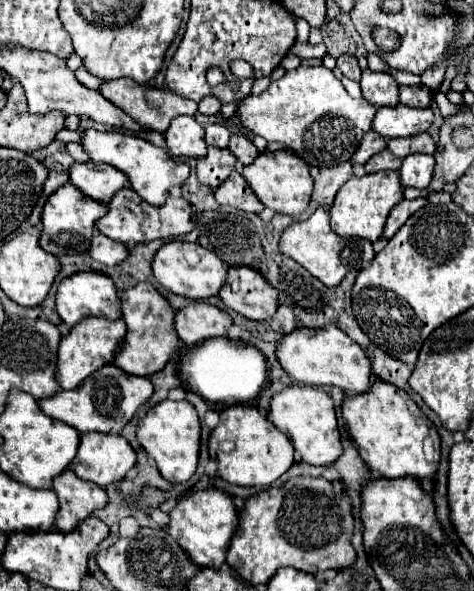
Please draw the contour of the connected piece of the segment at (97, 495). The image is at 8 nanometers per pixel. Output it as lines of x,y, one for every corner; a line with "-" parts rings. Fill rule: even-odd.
69,468
55,478
53,490
59,498
59,512
55,516
55,528
59,532
75,530
87,516
107,506
105,490
93,482
77,478

